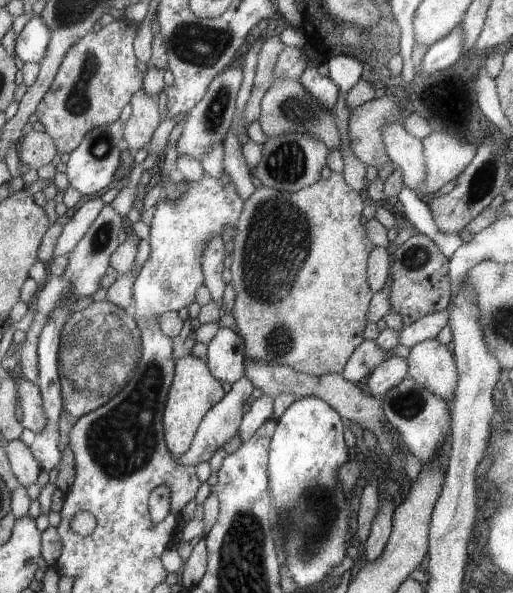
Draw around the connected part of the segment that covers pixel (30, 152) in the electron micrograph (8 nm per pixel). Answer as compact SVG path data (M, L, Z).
M30 131L22 137L18 142L19 148L16 148L19 162L35 171L50 163L58 153L55 144L45 132Z

